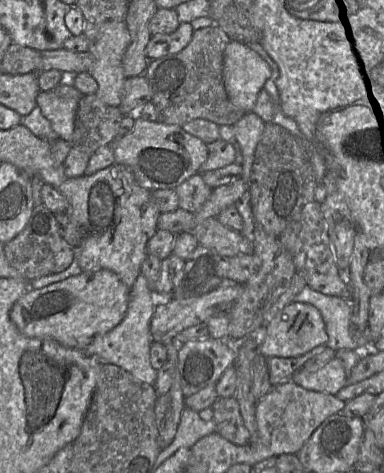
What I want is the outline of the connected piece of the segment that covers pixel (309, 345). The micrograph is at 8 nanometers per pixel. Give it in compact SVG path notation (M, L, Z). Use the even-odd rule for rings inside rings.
M292 301L266 324L259 336L258 351L266 358L293 358L302 356L318 346L326 346L327 341L328 335L319 310L311 304Z

